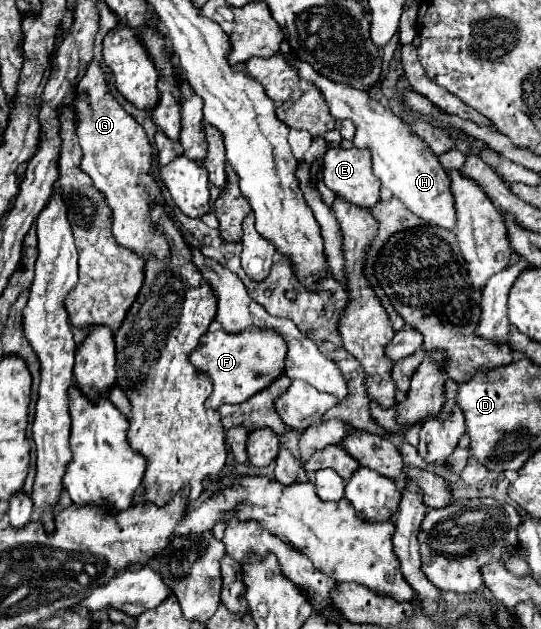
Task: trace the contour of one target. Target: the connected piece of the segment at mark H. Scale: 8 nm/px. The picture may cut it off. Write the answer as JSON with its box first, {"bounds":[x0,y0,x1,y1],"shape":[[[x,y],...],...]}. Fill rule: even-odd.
{"bounds":[288,54,456,230],"shape":[[[290,54],[288,58],[298,68],[302,80],[314,82],[322,90],[330,106],[330,114],[336,120],[352,120],[352,124],[356,126],[352,142],[354,146],[368,148],[372,152],[374,174],[382,182],[382,186],[388,188],[396,198],[400,198],[418,218],[432,222],[440,228],[454,230],[456,208],[454,208],[454,198],[450,190],[450,178],[442,168],[438,156],[432,154],[432,150],[420,136],[412,134],[412,128],[404,122],[404,118],[394,114],[390,108],[384,108],[376,100],[372,100],[366,92],[346,84],[336,84],[320,76],[318,72],[314,72],[310,64],[298,60],[294,54]]]}

